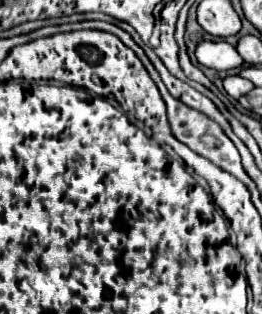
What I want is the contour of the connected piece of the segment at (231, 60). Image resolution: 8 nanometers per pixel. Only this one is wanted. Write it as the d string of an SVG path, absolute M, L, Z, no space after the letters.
M200 41L196 45L194 55L200 65L216 71L226 71L244 65L244 59L238 55L236 47L226 41Z

